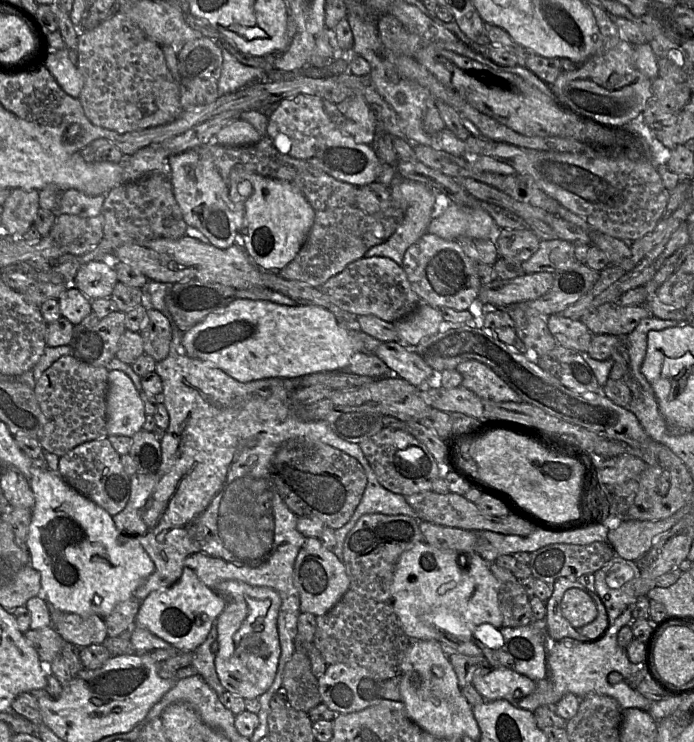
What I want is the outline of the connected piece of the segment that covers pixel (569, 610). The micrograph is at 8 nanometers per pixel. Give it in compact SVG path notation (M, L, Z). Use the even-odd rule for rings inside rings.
M579 588L566 590L561 599L560 609L563 617L575 629L591 623L597 616L594 600Z

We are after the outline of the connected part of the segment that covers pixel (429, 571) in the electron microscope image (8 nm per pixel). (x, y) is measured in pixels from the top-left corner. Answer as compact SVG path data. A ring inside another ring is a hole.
M426 542L417 543L398 559L391 587L391 604L403 630L410 637L420 640L436 640L449 655L458 652L468 656L482 656L483 648L499 649L503 645L503 616L499 606L498 583L490 569L490 563L478 553L459 555L441 550Z

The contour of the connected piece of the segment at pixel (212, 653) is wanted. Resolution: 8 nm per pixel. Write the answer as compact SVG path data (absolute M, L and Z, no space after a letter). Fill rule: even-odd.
M215 621L206 640L195 650L192 665L197 670L198 675L220 696L226 690L221 684L215 669L217 638Z

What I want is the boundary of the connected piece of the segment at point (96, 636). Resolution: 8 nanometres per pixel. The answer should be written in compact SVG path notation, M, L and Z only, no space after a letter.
M52 613L52 626L65 642L79 648L103 644L107 634L104 619L96 614L81 616L73 613Z

